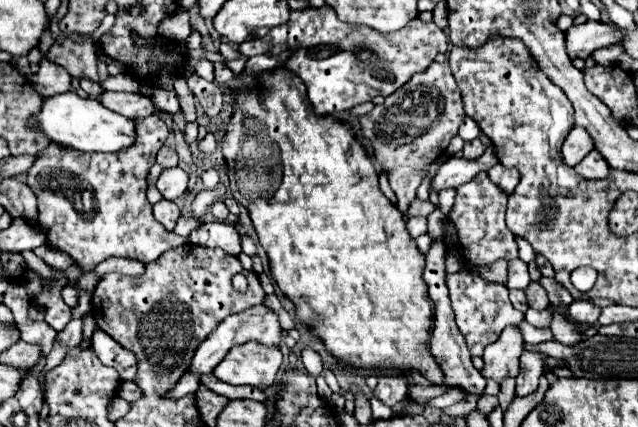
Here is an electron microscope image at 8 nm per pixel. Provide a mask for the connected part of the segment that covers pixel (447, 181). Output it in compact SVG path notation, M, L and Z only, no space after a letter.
M488 146L488 150L474 162L464 160L464 158L454 158L450 156L436 172L436 176L430 182L430 190L444 190L444 188L458 188L462 184L466 184L468 180L472 180L480 170L488 170L498 162L498 158L494 158L494 148Z

